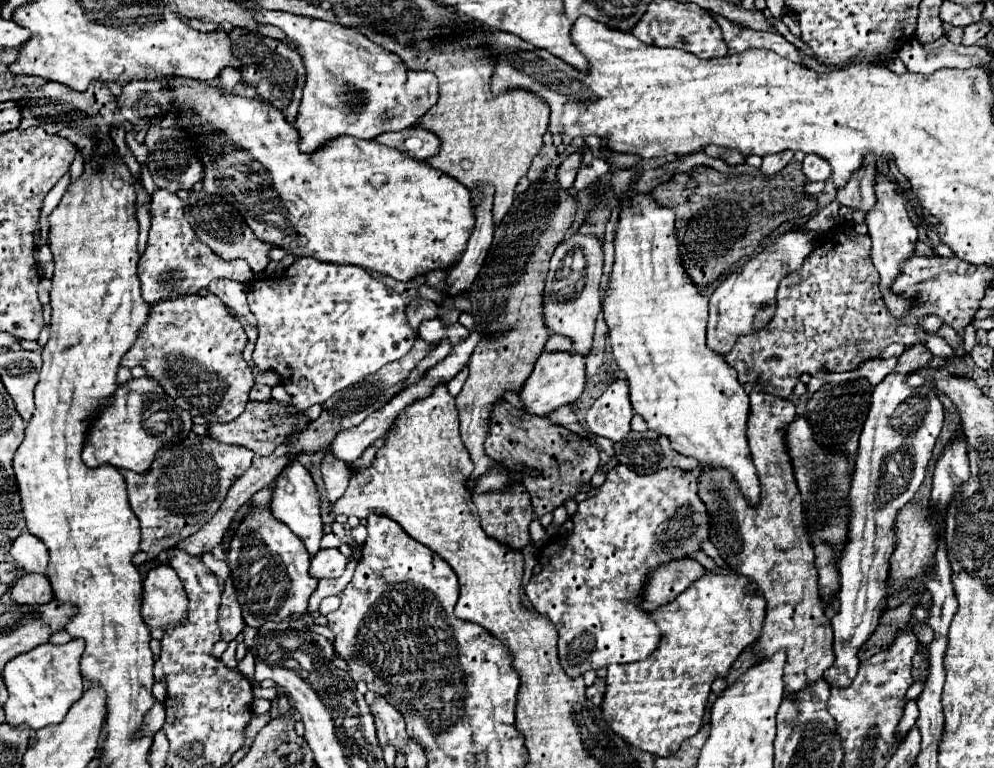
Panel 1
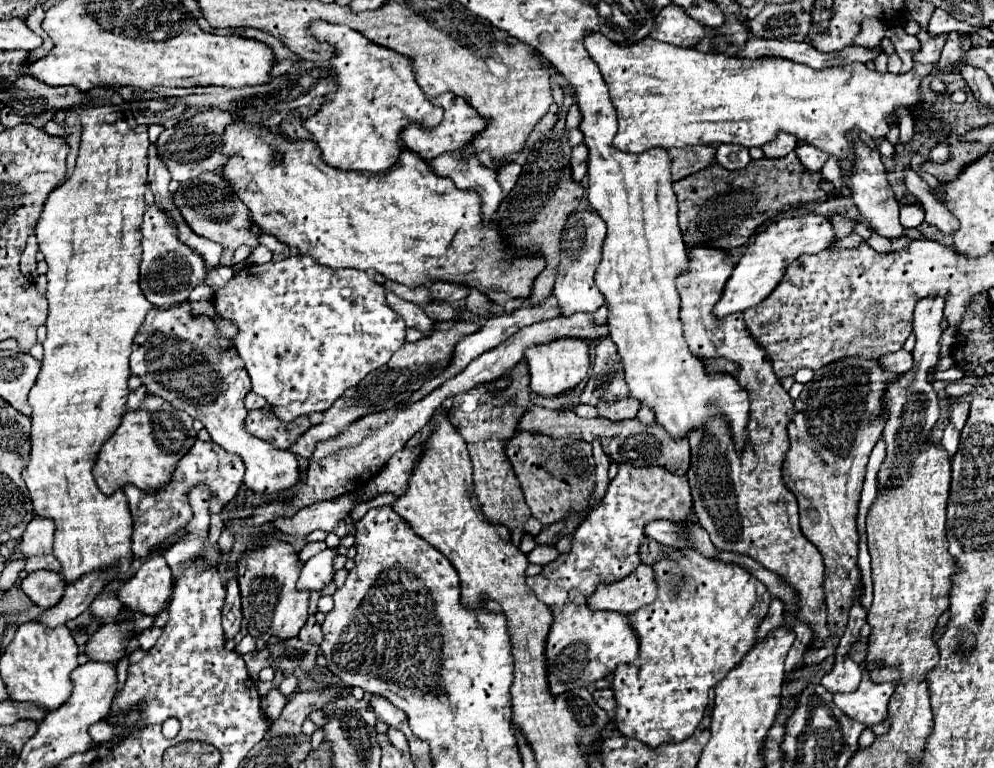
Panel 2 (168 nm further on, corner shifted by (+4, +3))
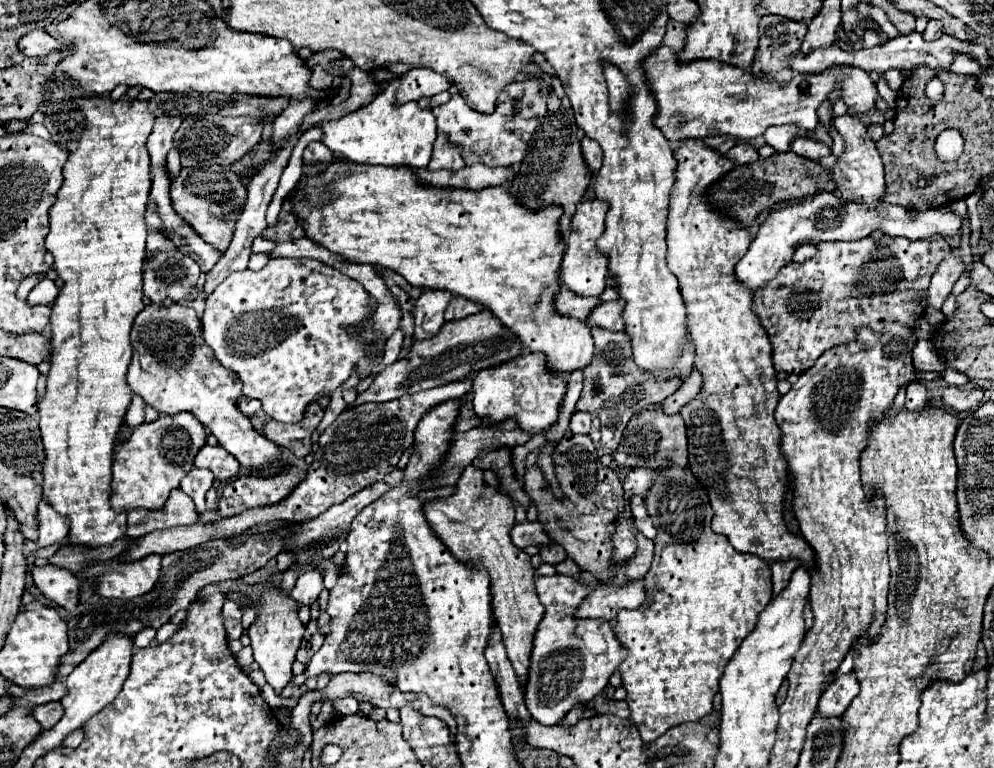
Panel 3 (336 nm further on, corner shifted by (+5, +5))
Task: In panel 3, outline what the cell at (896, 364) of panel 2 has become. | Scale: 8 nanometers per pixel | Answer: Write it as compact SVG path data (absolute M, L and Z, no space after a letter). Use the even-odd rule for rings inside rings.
M918 340L914 352L912 352L912 362L916 370L926 370L926 372L938 372L942 376L944 364L938 360L938 354L932 346L930 340Z

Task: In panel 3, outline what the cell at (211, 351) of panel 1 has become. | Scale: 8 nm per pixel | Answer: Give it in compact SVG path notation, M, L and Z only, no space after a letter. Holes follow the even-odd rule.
M150 304L146 306L134 320L132 326L132 364L128 368L128 384L134 394L142 396L144 402L152 408L156 408L162 414L178 414L178 412L190 412L202 426L208 426L212 434L218 438L220 446L226 448L244 468L262 468L270 462L274 462L280 456L280 446L272 444L268 438L260 436L250 418L246 418L238 406L236 400L242 394L242 384L232 372L224 370L224 366L214 358L212 348L204 342L198 316L192 308L182 304Z

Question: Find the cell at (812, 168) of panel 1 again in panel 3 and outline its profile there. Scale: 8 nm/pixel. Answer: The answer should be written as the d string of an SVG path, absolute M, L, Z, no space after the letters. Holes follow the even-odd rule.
M808 136L804 138L796 138L792 144L790 144L790 150L796 152L798 156L804 156L804 158L810 158L814 162L818 162L820 158L828 156L830 154L830 148L818 140L812 140Z

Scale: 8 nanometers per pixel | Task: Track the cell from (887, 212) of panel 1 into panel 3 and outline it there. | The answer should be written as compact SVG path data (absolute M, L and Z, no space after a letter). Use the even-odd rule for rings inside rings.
M844 114L834 118L834 128L844 140L844 152L836 158L836 164L832 166L832 174L838 184L838 194L848 202L860 202L868 208L876 208L884 196L884 166L876 144L868 136L868 126L862 118L854 114Z

